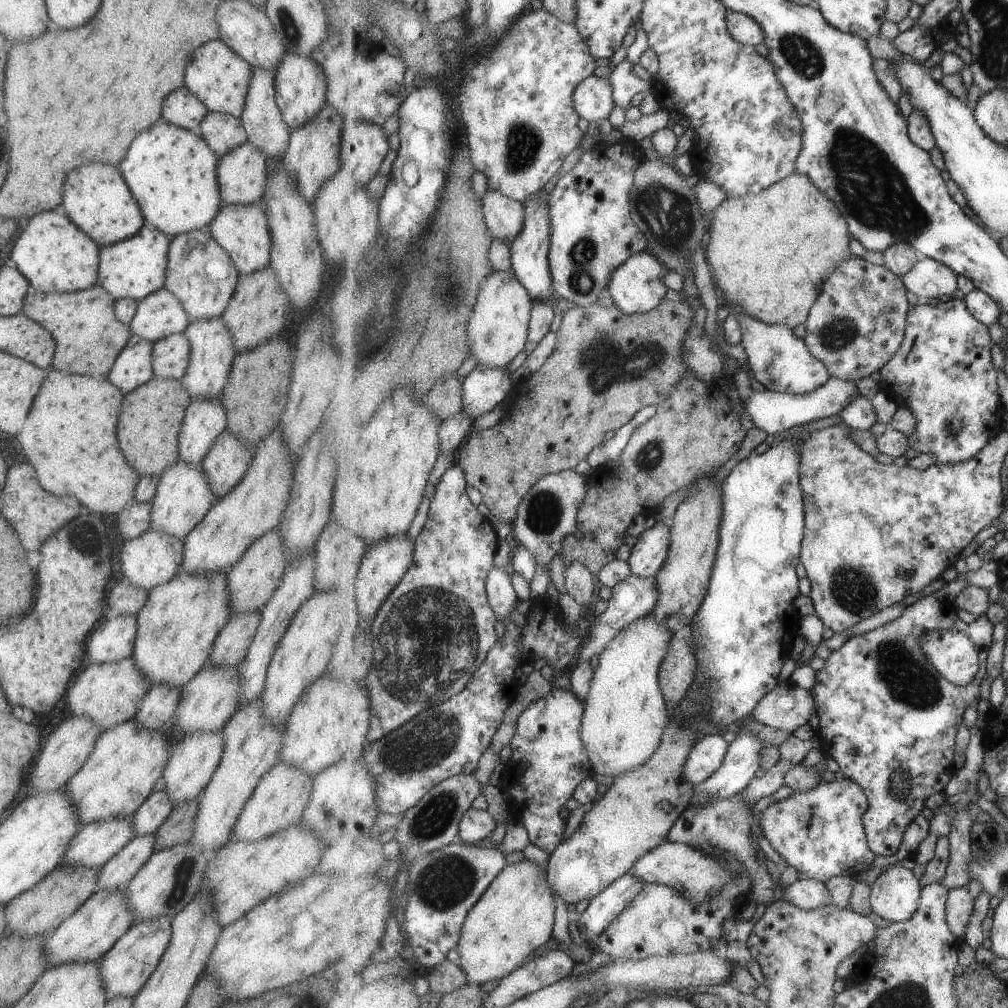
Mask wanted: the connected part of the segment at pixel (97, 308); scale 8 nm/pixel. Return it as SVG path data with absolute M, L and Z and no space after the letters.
M99 284L70 293L43 294L29 288L21 311L50 332L55 342L51 366L65 374L107 376L131 335L131 328L114 315L114 298Z

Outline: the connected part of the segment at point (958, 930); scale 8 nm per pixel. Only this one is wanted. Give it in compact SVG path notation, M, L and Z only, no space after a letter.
M961 886L949 892L947 904L947 921L949 928L956 934L957 938L965 936L965 928L969 924L971 914L975 910L975 902L967 887Z

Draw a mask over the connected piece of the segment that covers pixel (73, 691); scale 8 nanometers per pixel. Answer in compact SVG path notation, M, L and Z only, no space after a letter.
M129 655L119 662L86 663L74 681L69 682L64 698L71 715L90 716L98 727L105 730L133 718L149 689L150 682L134 666L133 657Z

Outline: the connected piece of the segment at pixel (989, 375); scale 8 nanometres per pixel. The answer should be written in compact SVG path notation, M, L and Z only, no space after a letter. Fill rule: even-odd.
M948 298L941 300L941 302L936 306L920 301L919 304L909 310L908 328L906 329L904 343L901 344L900 351L893 356L893 359L889 360L889 363L885 364L884 368L881 368L881 380L879 383L891 386L891 390L893 390L893 392L889 394L890 396L892 394L901 394L899 398L901 398L901 402L903 402L903 404L900 406L909 408L911 412L915 414L915 418L917 418L917 428L915 428L915 432L909 436L909 440L910 448L915 450L919 455L927 453L931 454L933 458L935 458L935 464L959 464L980 455L981 450L983 450L983 448L987 448L992 442L991 434L993 434L993 430L991 429L1003 424L1001 414L1004 409L1003 404L1001 403L1001 394L999 394L999 386L997 386L997 370L995 369L993 360L991 360L991 346L993 346L994 343L993 338L990 336L989 327L982 324L971 312L969 312L969 308L967 307L967 304L965 304L964 299L958 300ZM953 418L963 418L963 430L961 430L959 434L955 434L955 436L947 432L947 426L949 426L949 422L951 422Z

